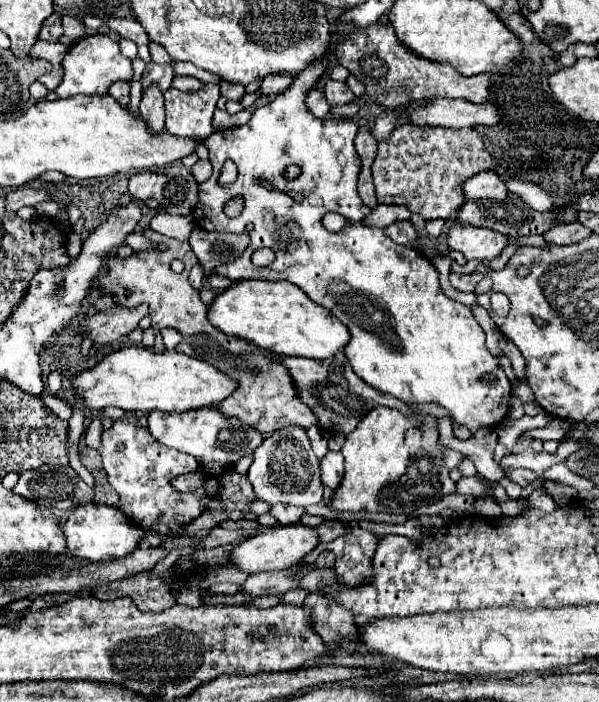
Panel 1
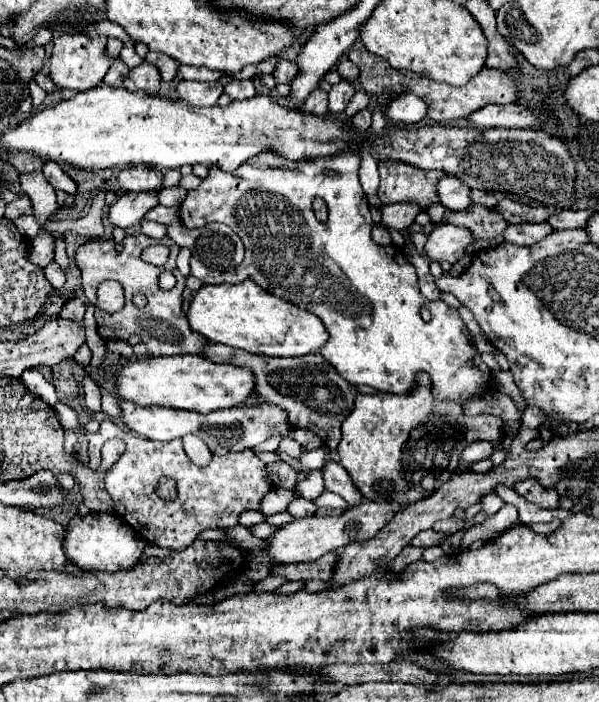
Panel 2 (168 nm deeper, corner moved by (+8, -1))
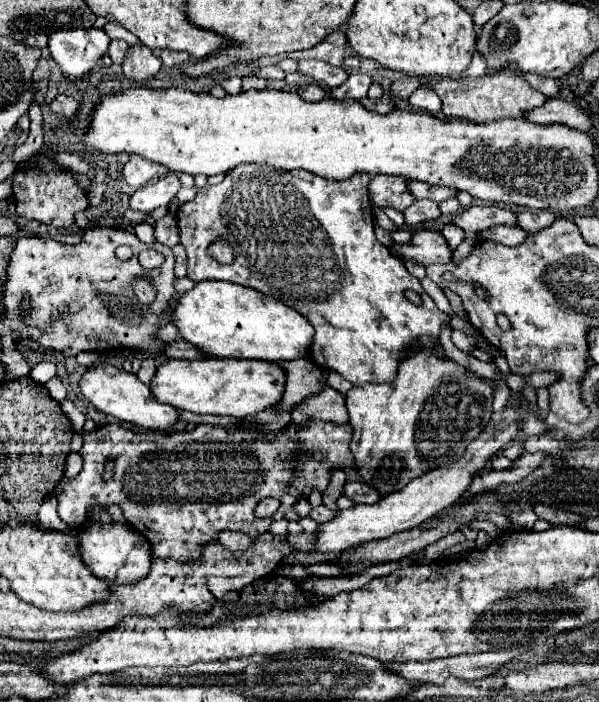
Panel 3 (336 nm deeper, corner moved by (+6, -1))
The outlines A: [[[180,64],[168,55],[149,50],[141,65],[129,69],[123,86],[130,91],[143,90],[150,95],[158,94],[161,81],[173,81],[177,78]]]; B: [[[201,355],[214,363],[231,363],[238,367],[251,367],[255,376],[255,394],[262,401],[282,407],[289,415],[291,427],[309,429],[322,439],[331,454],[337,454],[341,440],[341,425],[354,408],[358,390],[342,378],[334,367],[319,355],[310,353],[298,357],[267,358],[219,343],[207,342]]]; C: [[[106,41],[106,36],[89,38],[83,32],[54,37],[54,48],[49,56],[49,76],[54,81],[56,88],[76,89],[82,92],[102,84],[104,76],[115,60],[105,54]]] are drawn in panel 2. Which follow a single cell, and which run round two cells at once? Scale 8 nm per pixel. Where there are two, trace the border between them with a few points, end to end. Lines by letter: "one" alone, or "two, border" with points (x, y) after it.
A: two, border (144, 60), (151, 62), (158, 69), (162, 80)
B: one
C: one

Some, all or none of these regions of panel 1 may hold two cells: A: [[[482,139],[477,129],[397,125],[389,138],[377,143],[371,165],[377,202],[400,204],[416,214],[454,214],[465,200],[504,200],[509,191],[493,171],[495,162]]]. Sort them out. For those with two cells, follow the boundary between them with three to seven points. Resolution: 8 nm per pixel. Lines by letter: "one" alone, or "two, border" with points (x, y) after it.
A: two, border (491, 169), (478, 171), (462, 185), (465, 199)

